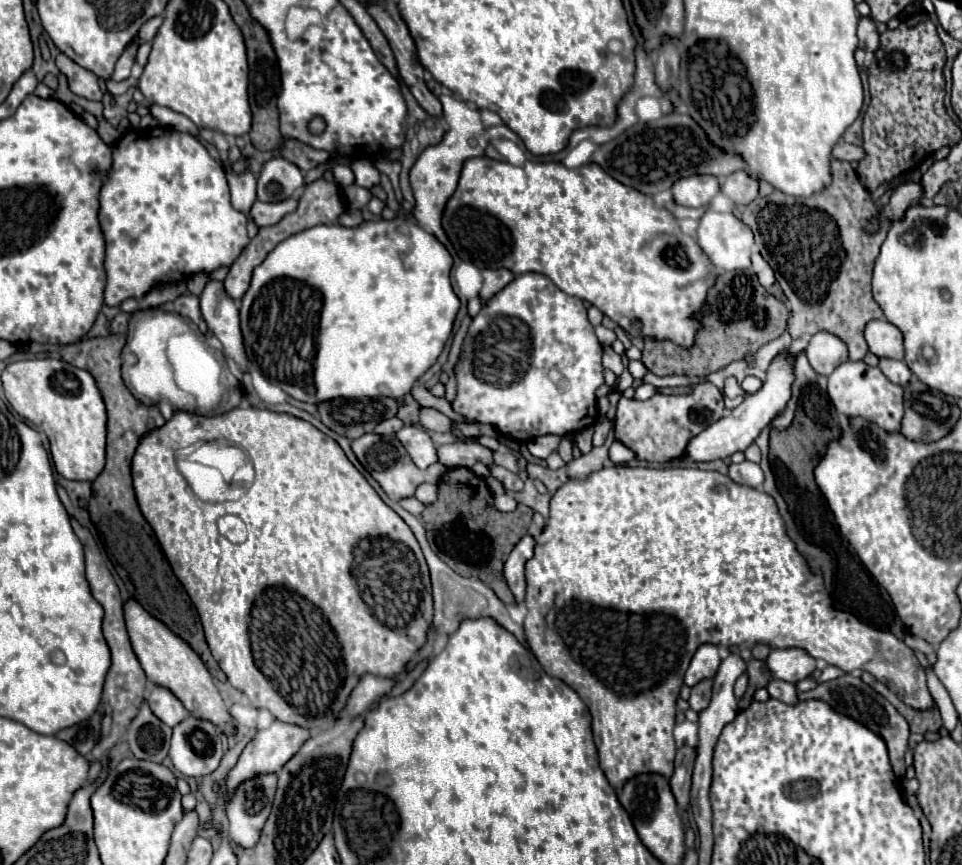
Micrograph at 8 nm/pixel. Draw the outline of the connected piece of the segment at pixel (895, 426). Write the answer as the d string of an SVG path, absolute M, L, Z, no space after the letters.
M847 361L839 365L829 375L827 395L841 415L845 417L861 415L865 419L879 423L879 427L883 427L885 431L899 431L899 423L903 417L903 387L891 383L879 371L879 367L871 367L863 361Z

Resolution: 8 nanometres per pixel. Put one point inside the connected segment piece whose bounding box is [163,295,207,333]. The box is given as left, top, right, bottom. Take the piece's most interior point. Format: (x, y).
(188, 305)

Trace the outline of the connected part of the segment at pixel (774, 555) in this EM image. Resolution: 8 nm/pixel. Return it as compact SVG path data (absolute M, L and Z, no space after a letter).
M613 465L609 469L599 469L591 473L587 479L581 481L569 481L561 489L555 491L551 499L551 515L547 521L547 527L537 537L535 555L527 561L525 567L527 573L527 617L525 617L525 637L527 643L545 669L547 675L561 679L567 683L591 709L593 715L593 737L599 751L601 769L611 783L611 787L619 793L623 785L641 773L659 773L665 779L671 777L673 771L673 759L675 759L675 739L673 739L673 727L675 727L675 703L679 699L679 689L683 685L685 671L689 667L691 655L697 651L703 643L715 643L717 647L737 647L737 645L755 645L755 643L767 643L771 649L779 647L801 647L815 659L825 659L829 665L835 665L843 671L863 669L869 671L875 679L881 683L887 683L891 691L899 695L899 699L913 707L913 709L931 709L933 697L929 695L925 673L921 675L921 665L915 657L915 653L899 641L889 631L877 631L873 627L867 627L861 623L853 613L839 611L833 607L831 595L825 587L823 575L815 573L805 555L795 547L791 537L787 535L785 521L777 509L777 503L771 495L765 491L739 485L731 481L727 475L721 475L717 471L701 471L693 467L667 467L667 469L649 469L649 467L623 467Z

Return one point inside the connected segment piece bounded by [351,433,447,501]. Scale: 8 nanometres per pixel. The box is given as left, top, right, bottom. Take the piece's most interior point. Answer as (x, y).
(385, 458)

